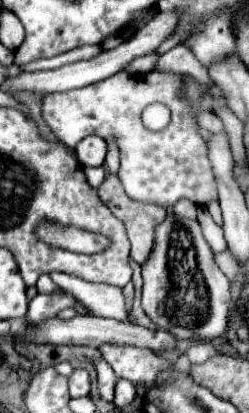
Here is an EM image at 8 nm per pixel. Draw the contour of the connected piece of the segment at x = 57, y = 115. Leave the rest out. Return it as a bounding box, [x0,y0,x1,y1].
[41,71,227,209]

